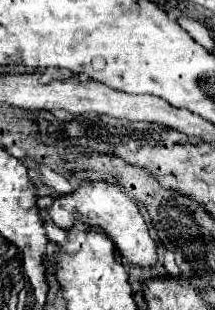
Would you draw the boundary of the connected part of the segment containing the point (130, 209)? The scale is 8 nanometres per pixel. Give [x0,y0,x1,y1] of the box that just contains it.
[49,182,157,268]

